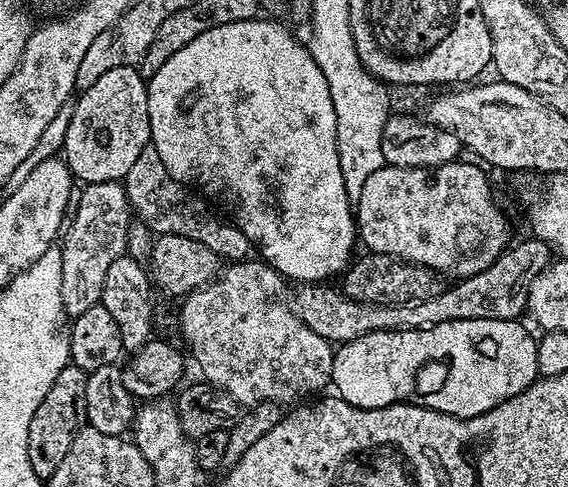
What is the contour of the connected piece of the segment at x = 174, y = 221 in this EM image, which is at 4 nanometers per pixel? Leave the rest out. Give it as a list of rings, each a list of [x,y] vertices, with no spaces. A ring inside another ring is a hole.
[[[152,145],[146,147],[140,157],[136,157],[132,169],[128,169],[124,186],[127,201],[137,222],[150,228],[155,236],[175,235],[200,241],[200,245],[212,249],[212,253],[216,253],[222,261],[242,261],[249,256],[246,254],[251,254],[252,245],[248,237],[244,237],[242,230],[225,218],[217,219],[209,211],[211,208],[205,198],[199,197],[191,188],[174,180],[166,171],[164,161],[160,161],[160,153],[156,153]]]

